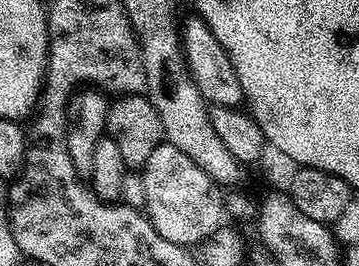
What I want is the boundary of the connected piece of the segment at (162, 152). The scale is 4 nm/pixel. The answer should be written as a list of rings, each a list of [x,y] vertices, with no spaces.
[[[161,141],[156,146],[143,165],[142,176],[146,189],[143,210],[154,229],[171,243],[188,249],[193,246],[191,243],[202,244],[222,227],[224,199],[220,196],[221,188],[173,143]]]

